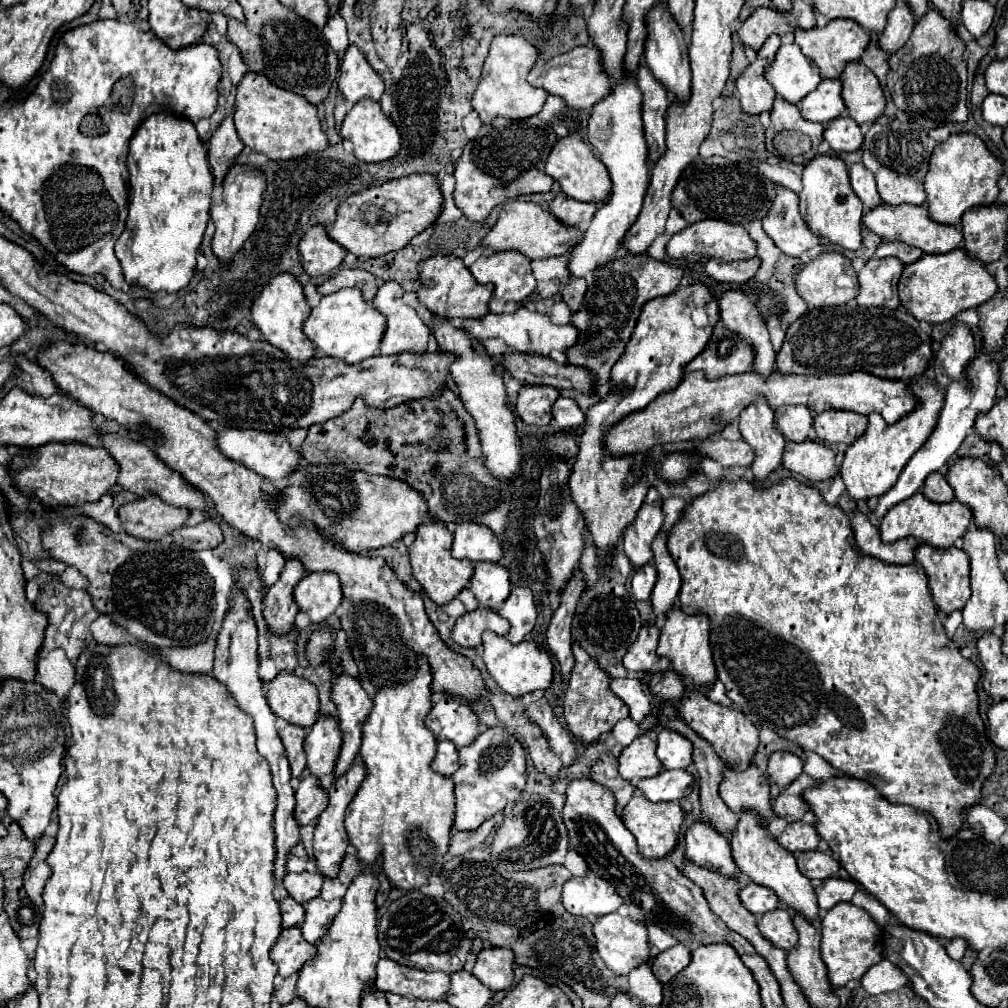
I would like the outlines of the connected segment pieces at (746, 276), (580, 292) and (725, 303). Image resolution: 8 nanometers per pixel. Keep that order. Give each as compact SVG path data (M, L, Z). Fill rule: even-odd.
M758 256L738 262L720 262L716 258L706 262L706 274L718 282L728 282L728 284L746 284L756 276L758 268L760 268Z
M570 276L568 282L564 284L562 300L568 304L568 308L570 308L572 312L576 312L576 310L582 306L584 292L586 292L586 280L584 280L584 278L580 278L580 280L572 280L572 276Z
M730 288L720 296L718 306L720 306L722 324L754 346L756 358L752 370L760 372L762 376L774 372L776 352L770 344L770 334L766 330L764 316L760 316L760 310L756 308L754 300L746 296L742 290Z

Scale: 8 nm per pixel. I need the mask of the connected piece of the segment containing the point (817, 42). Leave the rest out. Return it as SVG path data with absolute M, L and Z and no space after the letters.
M832 20L824 28L812 28L812 30L796 28L794 36L796 36L794 42L800 46L802 54L808 60L816 62L822 78L840 78L840 74L848 62L860 60L864 48L868 46L868 40L870 40L868 34L854 20Z

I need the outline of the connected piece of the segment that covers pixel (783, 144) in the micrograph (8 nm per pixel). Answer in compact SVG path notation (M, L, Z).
M778 96L770 110L770 122L772 126L766 130L770 154L794 164L806 164L818 154L824 128L822 124L804 120L794 104Z

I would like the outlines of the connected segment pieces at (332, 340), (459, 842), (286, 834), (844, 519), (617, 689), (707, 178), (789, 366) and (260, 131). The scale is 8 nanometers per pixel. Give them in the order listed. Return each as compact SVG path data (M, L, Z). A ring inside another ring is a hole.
M344 288L324 296L304 322L304 332L316 344L316 354L334 356L344 360L346 364L360 364L362 360L376 356L380 352L384 328L384 314L376 312L376 308L372 308L372 304L362 298L362 292L358 288Z
M494 818L486 820L474 832L456 832L456 834L452 834L452 838L450 838L450 854L452 856L460 856L460 854L464 854L464 852L480 846L488 838L488 834L492 832L492 828L494 828Z
M236 592L234 606L226 614L222 630L220 630L220 636L218 636L216 660L214 660L212 676L218 682L222 682L232 692L232 696L238 702L238 706L254 718L256 748L270 764L274 788L278 792L278 806L276 806L276 814L274 814L274 830L276 830L274 876L276 876L278 882L282 882L282 878L286 874L284 866L286 866L286 860L288 860L288 852L300 840L300 832L298 832L298 824L296 824L296 818L294 818L294 804L296 804L296 800L294 800L294 790L290 786L290 764L288 764L286 750L282 746L280 734L276 730L276 720L278 718L270 712L270 706L268 706L264 690L262 690L262 682L258 678L258 640L256 638L258 638L258 634L256 634L254 618L250 614L250 604L248 604L248 600L246 600L246 596L242 592Z
M792 478L776 486L760 488L748 480L720 482L714 490L696 498L686 506L680 522L674 524L668 536L668 550L678 564L682 576L680 602L684 612L706 612L712 620L710 644L720 682L726 686L726 696L740 708L756 726L774 730L786 740L796 742L802 750L820 754L828 764L848 776L856 776L876 784L878 792L896 804L908 804L930 812L940 824L940 836L952 838L966 826L962 812L976 806L982 798L982 784L994 772L996 754L992 742L986 740L986 728L978 714L976 684L980 670L974 662L962 658L956 644L946 636L930 596L926 574L918 564L884 564L874 556L866 556L854 542L854 532L848 516L832 504L826 504L820 492Z
M612 678L610 688L616 696L620 696L628 704L630 718L636 724L640 720L644 720L644 716L648 716L648 712L652 712L652 698L642 690L640 682L636 682L632 678Z
M724 156L712 158L696 158L688 164L684 176L680 176L674 188L674 208L682 214L688 224L694 224L704 218L716 218L732 224L746 224L752 220L762 220L768 212L768 204L772 204L772 196L776 196L776 184L764 178L750 160L732 162Z
M862 306L816 308L788 328L776 362L782 374L846 374L864 370L880 378L914 380L928 368L932 356L930 342L920 322L902 310Z
M254 72L246 74L238 84L234 122L240 140L250 150L266 154L270 160L292 160L308 152L320 152L328 146L316 106L294 92L274 86L268 78Z

